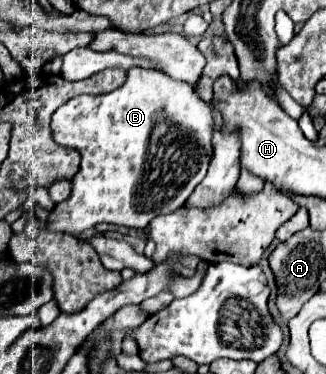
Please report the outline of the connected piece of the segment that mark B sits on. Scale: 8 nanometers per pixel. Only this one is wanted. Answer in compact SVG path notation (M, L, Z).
M134 67L128 71L126 83L106 95L78 95L66 105L58 107L52 115L52 137L60 145L70 145L80 151L82 163L80 171L72 181L72 195L68 201L58 203L50 213L46 229L56 233L72 233L94 227L98 223L114 223L132 229L144 229L154 217L168 215L180 209L192 189L206 177L208 163L212 157L212 115L210 105L200 99L200 95L184 85L184 81L174 81L162 71L148 71Z

